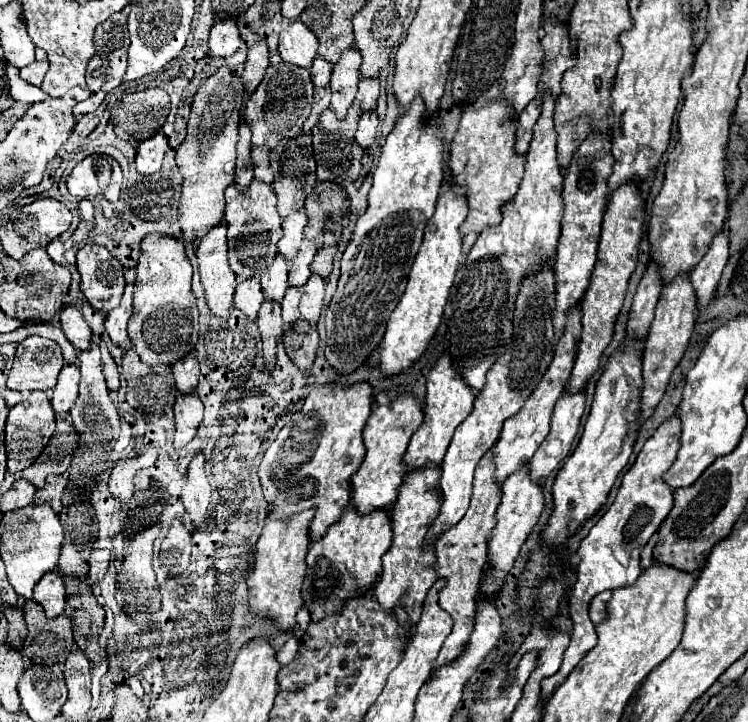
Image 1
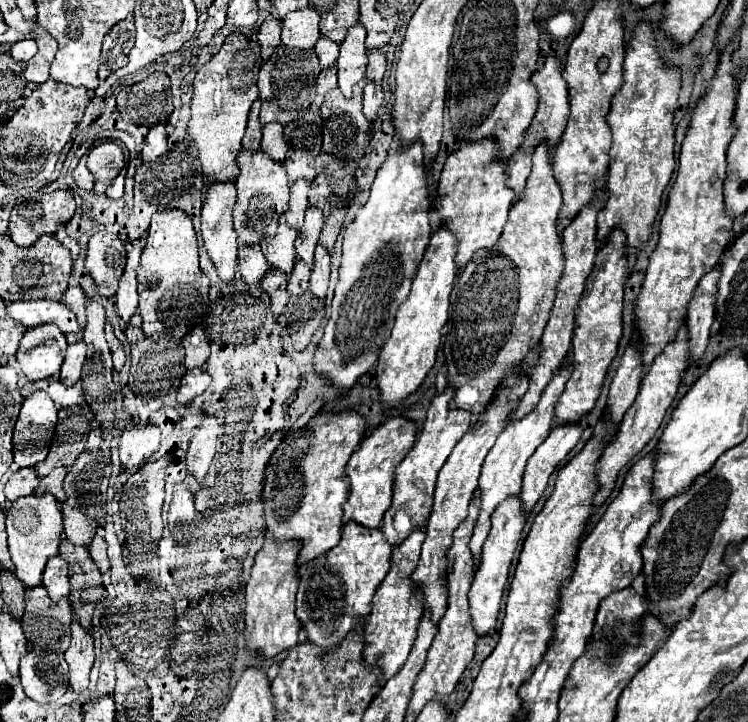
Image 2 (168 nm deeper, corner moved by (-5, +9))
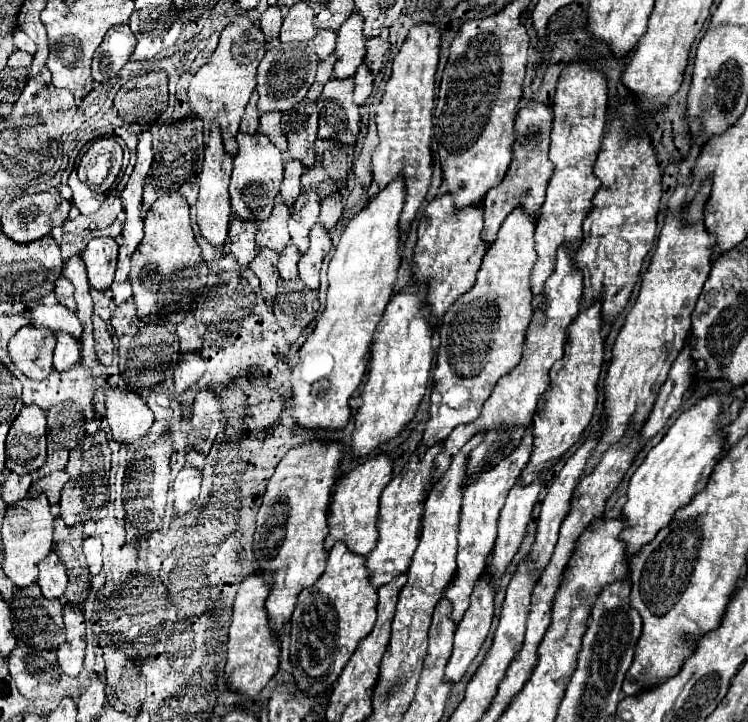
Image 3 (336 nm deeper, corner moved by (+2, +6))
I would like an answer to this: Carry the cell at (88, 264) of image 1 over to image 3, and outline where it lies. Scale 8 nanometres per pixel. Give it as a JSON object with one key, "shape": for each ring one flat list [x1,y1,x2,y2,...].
{"shape":[[95,237,87,243,87,249,81,253,87,265,89,283,97,291,105,291,113,283,113,273,117,265,117,249,119,245,115,243,113,237]]}

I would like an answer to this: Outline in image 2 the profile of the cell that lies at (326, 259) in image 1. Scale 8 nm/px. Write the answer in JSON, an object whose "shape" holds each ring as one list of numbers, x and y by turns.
{"shape":[[345,207,334,208,333,212,325,220,323,229,319,237,318,244,322,245,329,251,334,248,337,236,340,233,345,215]]}

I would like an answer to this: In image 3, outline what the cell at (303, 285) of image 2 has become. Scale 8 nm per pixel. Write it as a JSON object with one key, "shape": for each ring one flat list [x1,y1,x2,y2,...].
{"shape":[[289,243,281,253,279,253,279,263,277,269,281,273,281,279,297,279,297,261,299,261,299,249]]}

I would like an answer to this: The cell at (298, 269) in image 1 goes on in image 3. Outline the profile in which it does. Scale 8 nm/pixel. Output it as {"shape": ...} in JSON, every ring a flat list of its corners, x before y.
{"shape":[[315,189,303,191,297,201,291,205,291,215,289,215,289,233,291,241,297,245,297,249,303,253,309,247,309,229,317,223,319,219,319,205,321,199]]}

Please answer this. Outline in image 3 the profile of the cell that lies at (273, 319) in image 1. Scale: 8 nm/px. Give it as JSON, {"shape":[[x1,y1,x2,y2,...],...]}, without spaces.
{"shape":[[257,251,257,255,249,263,249,267,255,271,255,275,261,281,261,289,263,289,261,293,265,295,265,299,275,295,275,287,277,287,277,279,279,279,277,257,279,255,275,251]]}

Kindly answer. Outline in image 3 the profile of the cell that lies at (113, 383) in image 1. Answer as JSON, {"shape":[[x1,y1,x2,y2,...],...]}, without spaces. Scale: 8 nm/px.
{"shape":[[93,315,93,339,95,339,95,351,97,351,97,359,103,365,111,365,111,357,113,357,113,341,111,335,107,331,107,325,101,317]]}

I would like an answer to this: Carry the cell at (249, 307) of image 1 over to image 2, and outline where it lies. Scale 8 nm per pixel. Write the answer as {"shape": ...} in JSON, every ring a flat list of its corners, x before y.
{"shape":[[240,246,238,262,240,262,242,280,248,286,258,286,266,274,266,270,270,268,270,264,266,264,266,258,264,258,260,246]]}

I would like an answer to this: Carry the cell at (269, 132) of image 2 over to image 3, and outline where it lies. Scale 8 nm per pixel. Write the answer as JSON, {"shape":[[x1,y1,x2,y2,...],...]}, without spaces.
{"shape":[[279,111,263,113,259,131,263,135,267,135,271,139,271,143,275,143,275,147,279,147,281,151,287,151,287,137,285,137,285,133,281,129,281,113]]}

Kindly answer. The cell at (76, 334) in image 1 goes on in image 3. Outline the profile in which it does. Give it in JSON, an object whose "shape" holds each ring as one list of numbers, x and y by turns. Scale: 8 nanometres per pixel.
{"shape":[[61,277,57,283,55,283,55,295,57,295,57,301,61,305,65,305,67,309,75,311,75,301,73,301,73,283,65,277]]}

